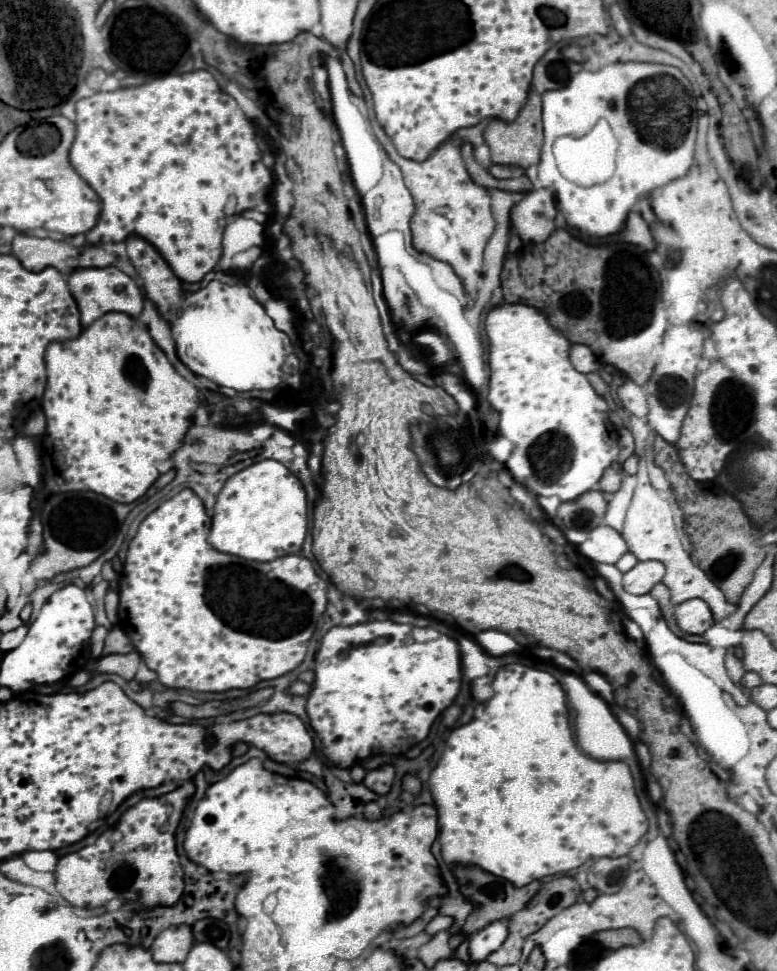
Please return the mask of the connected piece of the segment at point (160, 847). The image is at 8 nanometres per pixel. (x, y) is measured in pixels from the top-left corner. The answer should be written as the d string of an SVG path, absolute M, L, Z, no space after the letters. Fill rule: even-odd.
M189 780L169 794L137 802L115 826L121 832L121 840L111 840L113 830L109 830L93 846L65 854L59 860L55 870L57 892L77 908L105 906L113 898L133 902L135 906L157 906L157 902L173 906L185 886L175 850L175 830L193 794L195 784Z

